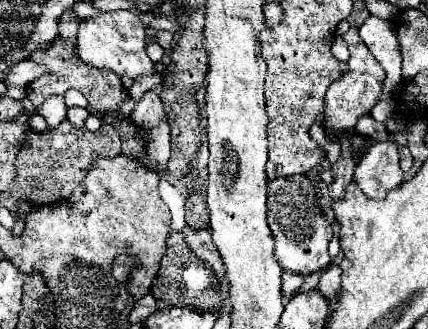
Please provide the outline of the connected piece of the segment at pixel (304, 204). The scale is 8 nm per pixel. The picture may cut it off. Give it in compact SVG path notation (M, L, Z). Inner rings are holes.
M283 176L269 182L269 194L267 194L267 222L275 238L275 258L277 262L295 274L309 276L317 270L323 270L329 264L327 244L333 238L331 224L323 216L321 208L317 206L313 182L303 176Z

